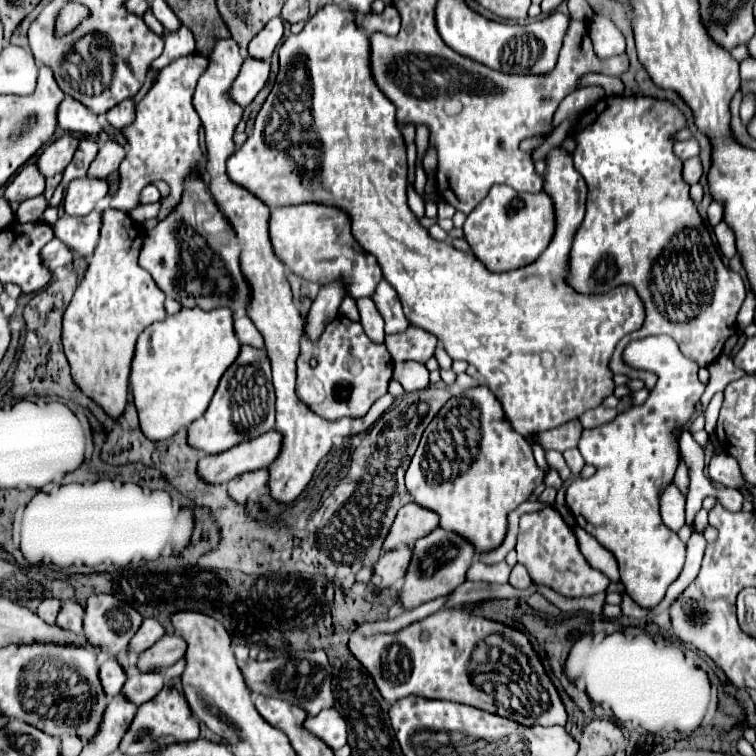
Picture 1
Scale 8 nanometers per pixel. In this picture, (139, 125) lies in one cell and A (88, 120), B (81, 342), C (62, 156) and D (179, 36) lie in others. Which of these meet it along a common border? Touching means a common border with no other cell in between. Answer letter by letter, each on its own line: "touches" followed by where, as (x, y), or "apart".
A: apart
B: touches (120, 210)
C: apart
D: touches (175, 59)

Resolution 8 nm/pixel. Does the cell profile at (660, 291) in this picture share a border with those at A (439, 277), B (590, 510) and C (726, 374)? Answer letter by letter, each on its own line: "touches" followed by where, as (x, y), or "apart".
A: touches (610, 288)
B: touches (638, 368)
C: touches (714, 360)

